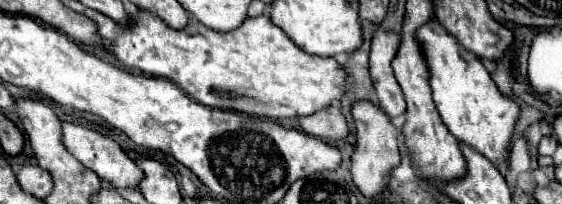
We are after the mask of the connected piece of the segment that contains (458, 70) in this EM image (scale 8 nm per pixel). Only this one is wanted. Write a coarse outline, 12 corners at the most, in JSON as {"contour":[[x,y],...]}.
{"contour":[[441,24],[417,30],[459,142],[509,168],[519,104]]}

